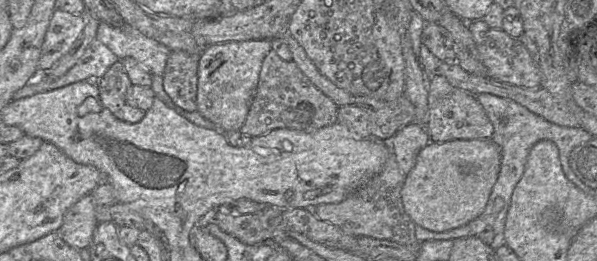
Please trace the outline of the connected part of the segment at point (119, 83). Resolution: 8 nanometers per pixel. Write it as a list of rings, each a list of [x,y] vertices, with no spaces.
[[[118,60],[97,81],[102,106],[119,120],[134,124],[140,122],[146,111],[129,106],[125,95],[132,83],[126,73],[123,62]]]

